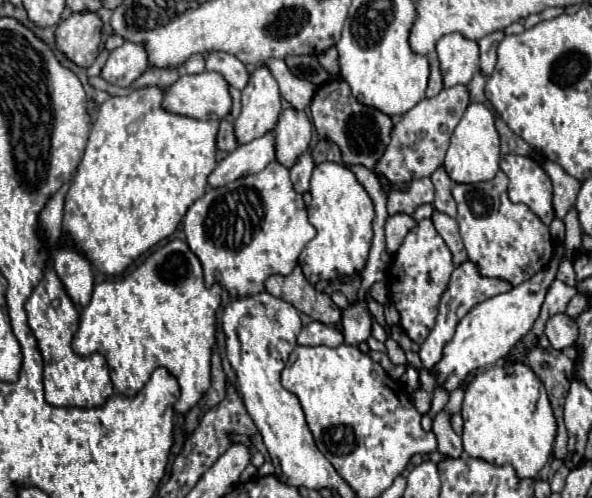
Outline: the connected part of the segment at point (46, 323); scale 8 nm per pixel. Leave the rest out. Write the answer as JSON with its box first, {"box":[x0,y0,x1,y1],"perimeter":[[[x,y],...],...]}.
{"box":[25,260,115,408],"perimeter":[[[49,260],[45,268],[43,280],[37,284],[29,300],[25,302],[29,326],[37,338],[43,362],[45,362],[45,400],[53,406],[79,406],[79,408],[93,408],[101,406],[109,396],[115,394],[107,360],[101,354],[91,356],[77,356],[71,348],[71,338],[79,326],[79,312],[71,302],[69,294],[65,292],[63,282],[53,270]]]}

